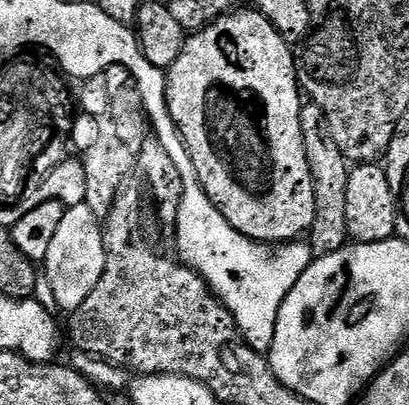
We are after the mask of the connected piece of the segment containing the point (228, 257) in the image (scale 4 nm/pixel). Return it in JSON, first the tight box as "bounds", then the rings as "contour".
{"bounds":[151,117,315,353],"contour":[[[168,117],[157,119],[154,123],[152,120],[151,131],[163,149],[167,149],[171,161],[175,161],[175,169],[181,171],[185,186],[177,218],[177,254],[192,271],[198,271],[218,301],[229,310],[231,317],[235,317],[249,346],[262,353],[268,352],[273,344],[273,330],[281,303],[287,293],[291,293],[299,277],[303,277],[305,270],[313,264],[315,256],[312,247],[305,241],[270,245],[240,235],[201,188],[175,121]]]}

